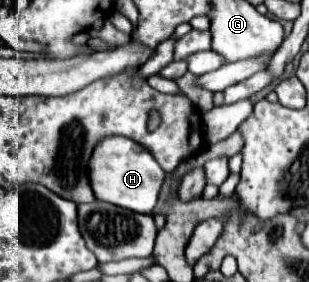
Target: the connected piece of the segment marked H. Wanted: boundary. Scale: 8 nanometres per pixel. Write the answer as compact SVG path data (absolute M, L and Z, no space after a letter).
M125 136L105 138L103 142L99 142L99 146L95 148L89 160L89 178L97 200L103 200L133 212L141 212L141 214L153 214L159 202L165 176L167 176L165 170L157 166L157 160L153 158L153 154L149 154L149 150L145 150L141 144Z

